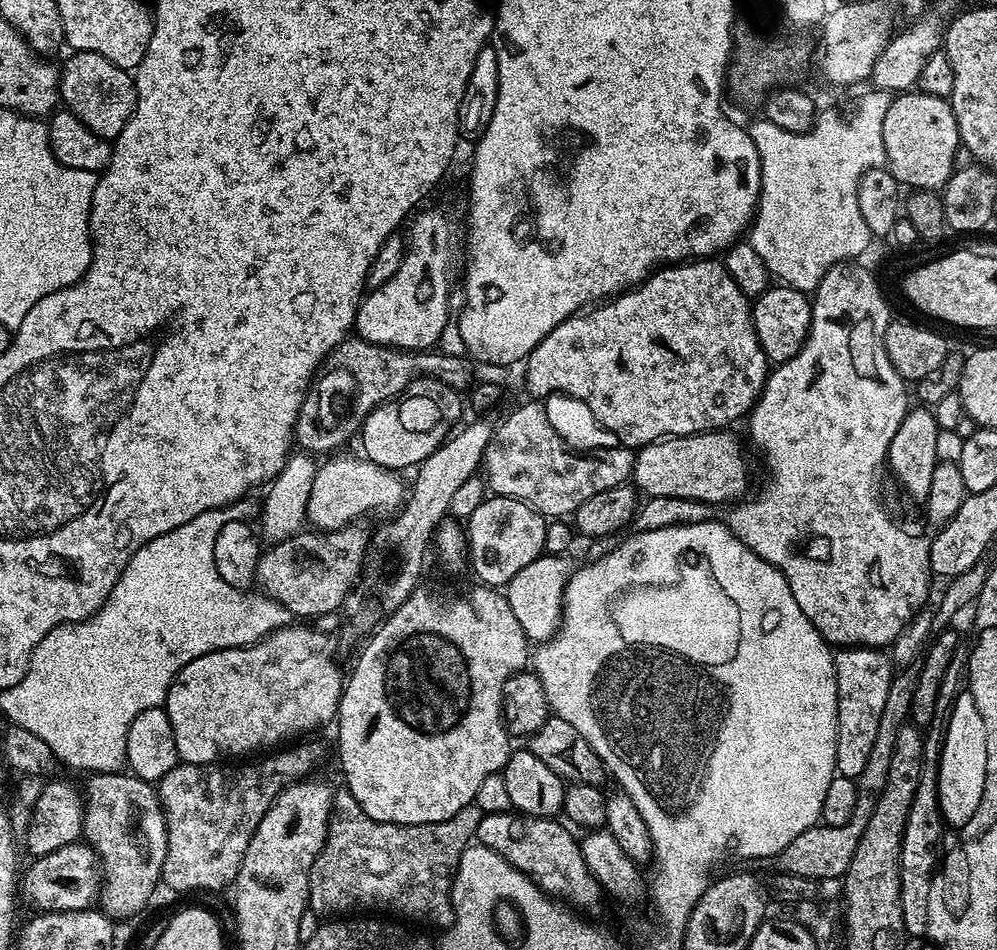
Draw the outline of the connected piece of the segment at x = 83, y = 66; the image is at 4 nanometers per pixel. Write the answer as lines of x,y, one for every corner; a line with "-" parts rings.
93,52
71,53
60,74
60,98
63,107
73,112
90,131
109,142
122,134
126,122
136,111
136,82
133,73

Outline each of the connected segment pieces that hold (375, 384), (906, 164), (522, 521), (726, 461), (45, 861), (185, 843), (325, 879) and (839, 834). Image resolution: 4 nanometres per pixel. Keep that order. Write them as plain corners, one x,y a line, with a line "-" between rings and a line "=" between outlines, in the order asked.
352,336
340,343
321,364
307,394
299,408
296,419
295,443
308,452
328,452
340,447
344,442
359,433
359,428
373,413
374,406
380,405
388,398
395,399
407,391
409,385
420,376
434,377
435,380
450,386
459,392
469,391
475,383
473,361
463,356
446,355
439,350
403,350
382,347
380,344
368,343
360,337
=
919,90
901,92
895,97
886,110
886,118
882,121
882,146
888,173
905,189
936,192
948,184
948,179
957,171
956,151
962,145
958,134
958,122
951,103
945,97
931,96
=
489,495
466,517
466,556
481,585
505,586
544,552
546,520
529,504
509,496
=
728,430
696,432
693,436
669,436
663,440
656,440
652,444
645,444
635,453
636,461
632,467
632,480
635,487
648,498
670,495
672,498
696,499
723,506
739,501
749,491
748,464
744,461
744,452
740,449
739,438
731,436
730,433
731,431
=
77,842
70,846
62,846
62,850
54,850
45,856
35,857
32,865
22,872
22,896
29,900
40,912
73,912
83,908
92,908
97,903
102,883
102,868
98,863
96,851
87,843
=
316,744
287,748
280,750
285,752
264,754
251,762
180,762
158,781
160,805
164,807
164,821
168,831
168,849
162,873
165,885
168,883
176,892
216,892
235,881
246,854
246,846
250,846
250,838
254,838
254,830
258,830
258,822
262,822
266,810
270,810
283,788
305,779
311,773
308,771
320,760
320,748
=
340,786
332,793
332,809
329,812
328,833
324,839
322,850
316,856
314,866
308,875
308,907
315,912
317,917
328,918
333,914
352,914
355,908
377,908
377,913
388,914
384,912
401,912
408,920
421,920
424,924
433,924
439,930
447,930
454,922
454,910
452,909
452,880
456,877
458,870
458,862
462,858
462,854
468,845
476,839
476,831
478,830
478,822
482,822
485,812
480,809
476,803
465,806
462,810
458,810
458,814
454,814
454,818
446,818
442,822
430,822
429,824
391,824
390,822
378,822
374,818
370,818
370,814
366,814
366,810
362,810
362,806
358,806
358,802
354,798
354,794
350,794
347,787
=
862,822
843,824
838,827
830,827
825,824
815,824
806,829
793,842
784,847
776,856
763,856
758,859
743,861
743,869
747,872
757,873
758,870
766,870
770,867
775,873
798,874
799,877
810,878
817,882
823,880
841,879
846,869
849,868
850,860
857,849
859,838
865,826

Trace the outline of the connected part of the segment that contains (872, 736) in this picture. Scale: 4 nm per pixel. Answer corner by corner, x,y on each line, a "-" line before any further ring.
859,646
841,647
835,657
838,682
836,770
841,776
859,778
873,763
872,751
880,736
880,723
888,708
888,695
892,692
894,661
887,651

